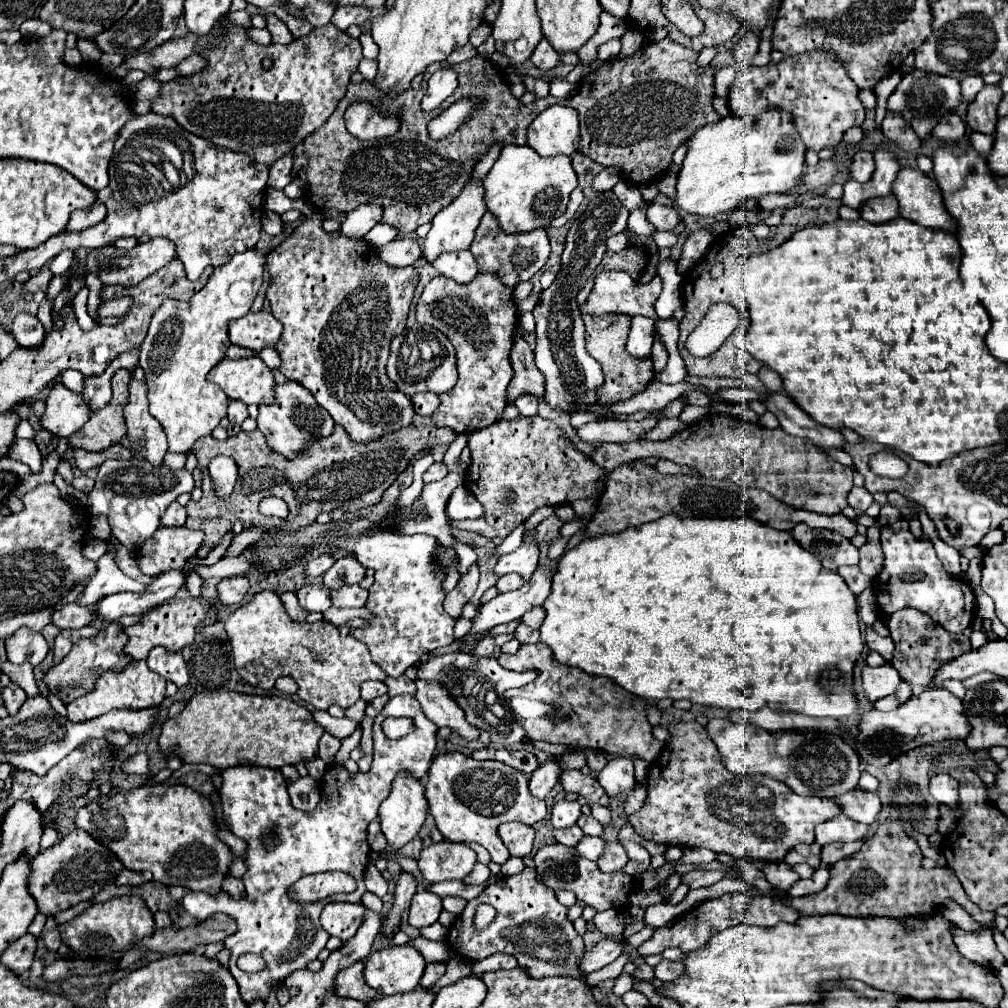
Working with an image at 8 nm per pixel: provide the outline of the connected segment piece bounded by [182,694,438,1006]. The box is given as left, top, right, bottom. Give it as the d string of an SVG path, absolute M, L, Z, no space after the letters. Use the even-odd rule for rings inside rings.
M400 694L400 696L394 696L390 698L390 702L382 708L382 712L376 716L374 720L374 762L370 766L370 770L366 774L362 772L356 772L356 774L350 774L342 764L328 764L326 766L326 772L322 774L320 778L320 802L318 806L312 810L312 812L302 812L302 810L296 810L292 804L290 804L290 796L288 796L288 790L286 790L286 780L282 776L280 770L274 770L274 768L256 768L256 766L232 766L232 768L226 768L222 770L222 788L220 788L220 798L222 798L222 812L224 812L224 822L226 826L230 828L230 832L238 838L242 838L246 842L246 852L244 852L244 862L246 862L246 874L242 876L242 882L246 886L246 896L242 900L234 900L230 898L228 894L220 892L216 894L214 898L204 894L204 892L188 892L184 898L182 898L182 904L186 908L188 914L192 914L198 922L206 920L208 916L216 914L216 912L224 912L224 914L230 914L230 916L236 916L236 922L238 922L238 932L228 936L224 940L224 946L230 948L232 956L230 956L230 972L240 988L240 996L242 1000L246 1002L246 1006L250 1006L252 1002L256 1000L262 1000L266 1002L266 998L270 996L270 990L274 986L274 982L282 982L286 976L290 976L292 972L296 970L302 970L306 968L308 962L316 960L320 950L326 946L330 934L322 928L320 924L320 912L322 908L328 904L328 902L360 902L362 894L366 892L366 886L364 886L364 868L368 864L368 842L366 842L366 836L368 836L368 824L376 818L378 814L378 806L382 804L382 800L388 798L390 790L392 790L392 782L394 778L404 772L416 780L422 780L426 774L428 774L428 768L430 768L430 762L432 762L432 756L434 756L434 750L436 750L436 732L438 732L438 726L428 720L418 704L418 700L410 694ZM388 716L404 716L404 718L410 718L414 722L414 732L398 738L398 740L390 740L384 732L382 732L382 722L388 718ZM262 836L276 836L276 844L274 848L266 848L264 842L262 842ZM326 870L340 870L340 872L350 872L354 878L356 878L356 884L358 888L352 892L352 894L336 894L336 896L328 896L324 900L318 900L314 904L296 904L290 896L288 896L288 890L292 888L294 882L298 882L302 876L308 876L308 874L316 874L316 872L326 872ZM242 954L260 954L266 962L264 970L260 972L242 972L238 966L236 966L236 960L242 956Z

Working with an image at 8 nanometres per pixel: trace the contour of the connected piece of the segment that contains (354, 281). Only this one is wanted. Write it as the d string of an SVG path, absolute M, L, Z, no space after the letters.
M320 214L304 218L294 234L266 258L272 276L266 298L272 306L274 318L284 326L282 336L274 346L282 358L280 372L288 380L308 388L316 402L330 412L334 422L346 428L352 440L376 440L386 432L410 426L414 418L412 400L398 392L396 384L392 384L386 374L386 360L392 338L406 328L406 316L420 272L414 266L386 266L378 256L378 248L366 240L348 240L342 232L326 234L320 228L320 222Z

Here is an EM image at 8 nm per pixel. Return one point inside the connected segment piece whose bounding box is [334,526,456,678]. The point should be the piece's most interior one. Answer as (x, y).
(406, 598)

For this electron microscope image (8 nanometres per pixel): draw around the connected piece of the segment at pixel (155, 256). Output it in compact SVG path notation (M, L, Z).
M150 238L148 242L138 244L132 250L120 250L114 246L96 248L86 258L86 272L94 272L102 284L120 284L120 286L136 286L162 266L170 264L176 258L176 246L168 238Z

